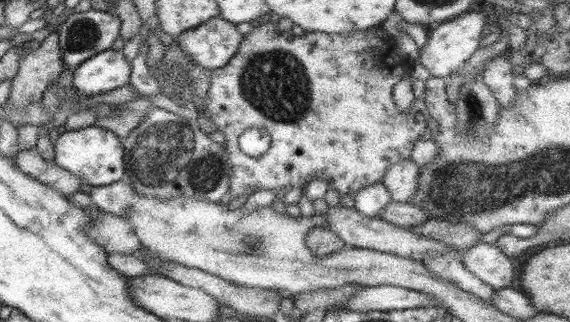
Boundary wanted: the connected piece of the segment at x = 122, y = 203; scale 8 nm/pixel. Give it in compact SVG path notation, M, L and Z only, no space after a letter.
M126 178L106 186L93 186L89 194L91 201L101 212L124 217L127 209L135 203L137 192Z

